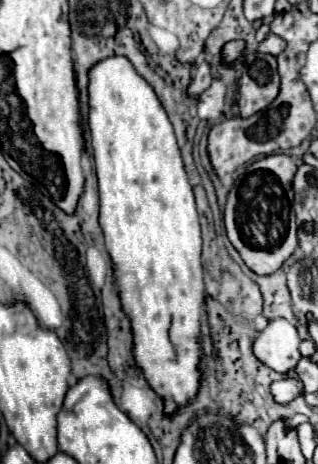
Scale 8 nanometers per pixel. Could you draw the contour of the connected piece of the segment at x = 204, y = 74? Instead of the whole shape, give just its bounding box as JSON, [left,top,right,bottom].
[189,61,213,97]

